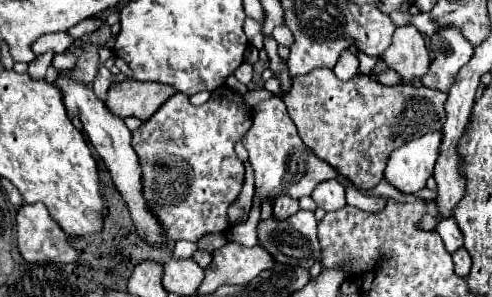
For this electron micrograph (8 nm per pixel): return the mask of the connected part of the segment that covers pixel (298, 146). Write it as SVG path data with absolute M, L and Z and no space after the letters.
M273 95L253 107L253 125L243 137L243 145L249 151L249 163L255 169L255 191L263 197L275 195L291 195L295 199L301 199L305 195L311 195L311 191L327 179L335 179L337 171L313 155L313 151L301 141L297 135L297 127L291 121L287 107L279 95Z

